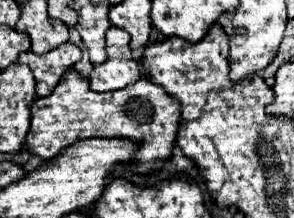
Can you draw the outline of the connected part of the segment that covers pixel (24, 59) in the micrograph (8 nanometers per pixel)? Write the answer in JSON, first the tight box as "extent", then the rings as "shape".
{"extent":[18,43,82,97],"shape":[[[64,43],[60,49],[54,49],[46,55],[36,55],[32,51],[22,53],[18,63],[24,63],[32,69],[36,77],[36,93],[38,97],[46,97],[52,93],[52,89],[58,85],[62,73],[78,63],[82,57],[82,51],[74,43]]]}

